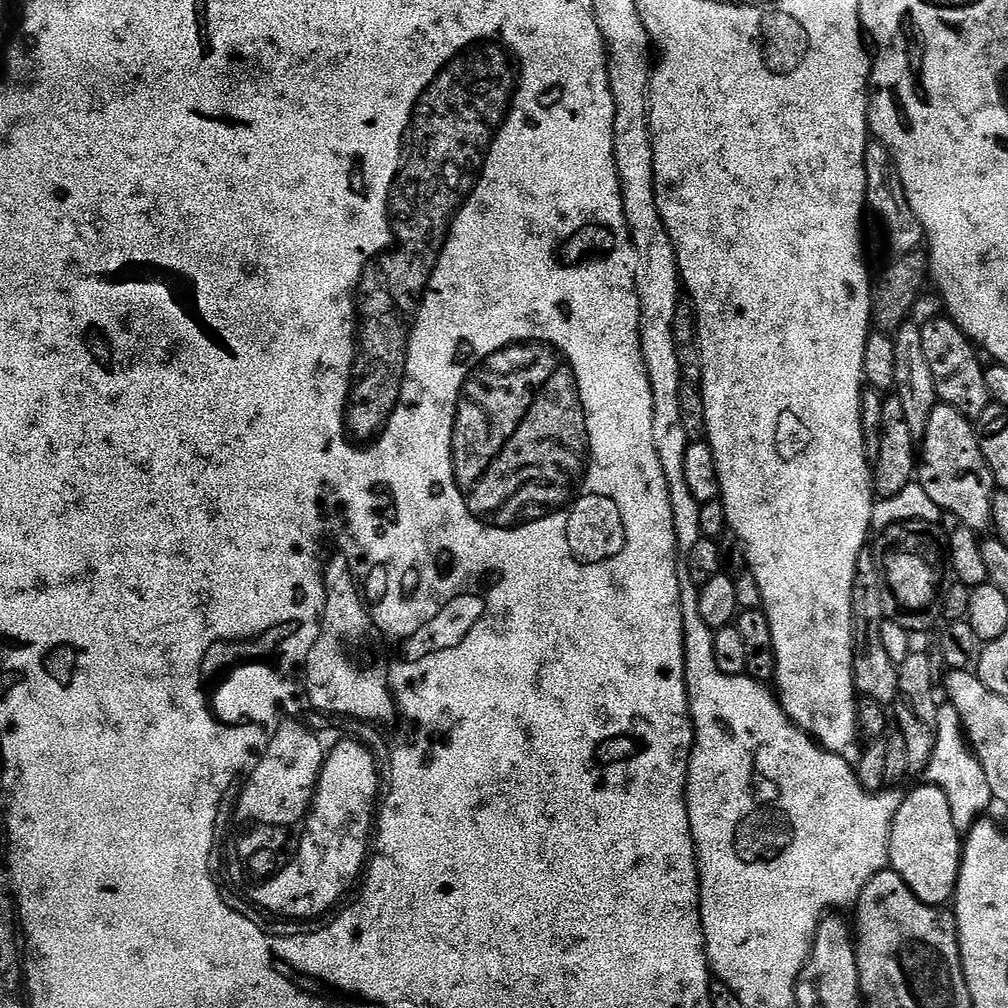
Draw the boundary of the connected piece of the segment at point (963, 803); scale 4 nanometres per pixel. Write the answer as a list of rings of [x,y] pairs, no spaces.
[[[945,703],[938,714],[938,730],[936,731],[936,749],[926,769],[929,781],[935,783],[948,796],[950,814],[954,814],[954,830],[967,834],[976,821],[985,815],[988,807],[993,807],[990,781],[986,778],[986,770],[982,770],[980,759],[972,751],[966,733],[958,718],[958,710]]]

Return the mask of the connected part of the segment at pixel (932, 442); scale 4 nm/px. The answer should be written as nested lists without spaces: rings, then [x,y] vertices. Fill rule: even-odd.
[[[937,403],[926,424],[926,434],[918,448],[918,488],[919,484],[941,508],[941,513],[958,517],[977,534],[991,529],[992,507],[998,491],[996,479],[982,454],[973,421],[954,410],[954,406]]]

